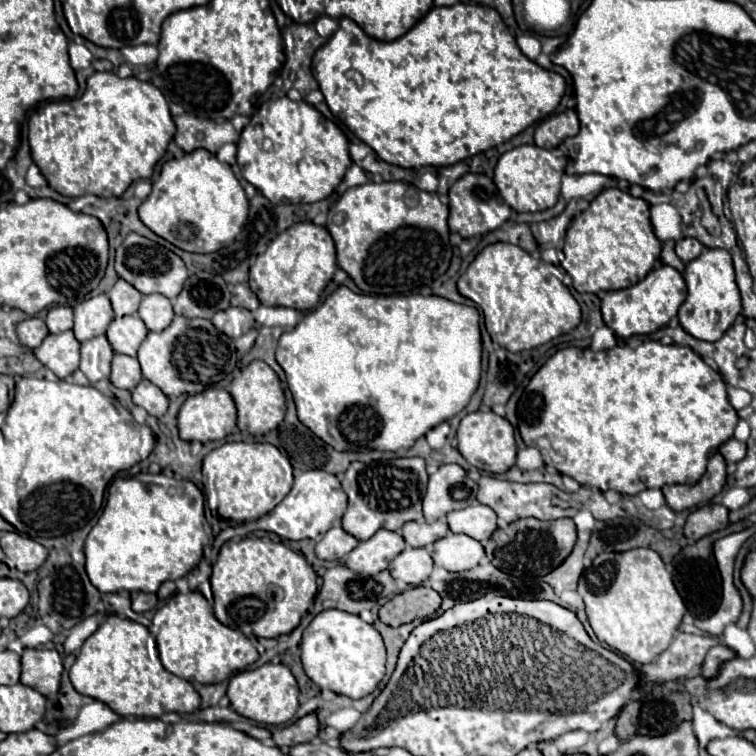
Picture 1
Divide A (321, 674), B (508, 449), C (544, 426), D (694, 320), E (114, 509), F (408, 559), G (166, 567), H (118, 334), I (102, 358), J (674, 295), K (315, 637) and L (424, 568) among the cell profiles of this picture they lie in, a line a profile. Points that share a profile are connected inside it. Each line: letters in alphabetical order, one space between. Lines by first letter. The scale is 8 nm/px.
A K
B
C
D
E G
F L
H
I
J

